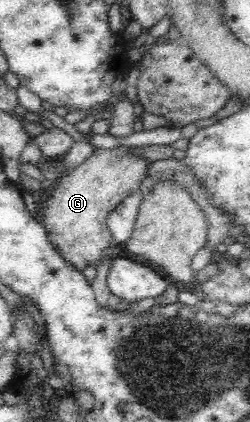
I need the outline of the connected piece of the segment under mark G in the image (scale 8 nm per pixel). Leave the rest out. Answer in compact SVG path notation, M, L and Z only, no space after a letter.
M115 147L95 149L94 153L81 163L71 169L69 173L62 175L56 181L56 185L52 191L51 198L45 201L45 211L42 225L49 233L49 240L57 246L57 250L61 250L61 256L69 262L73 262L73 266L77 270L82 270L87 265L94 265L100 260L105 253L107 247L113 245L111 233L107 226L109 213L121 203L127 195L135 193L139 190L141 183L149 178L148 167L150 161L141 157L134 157L132 152L136 147Z

